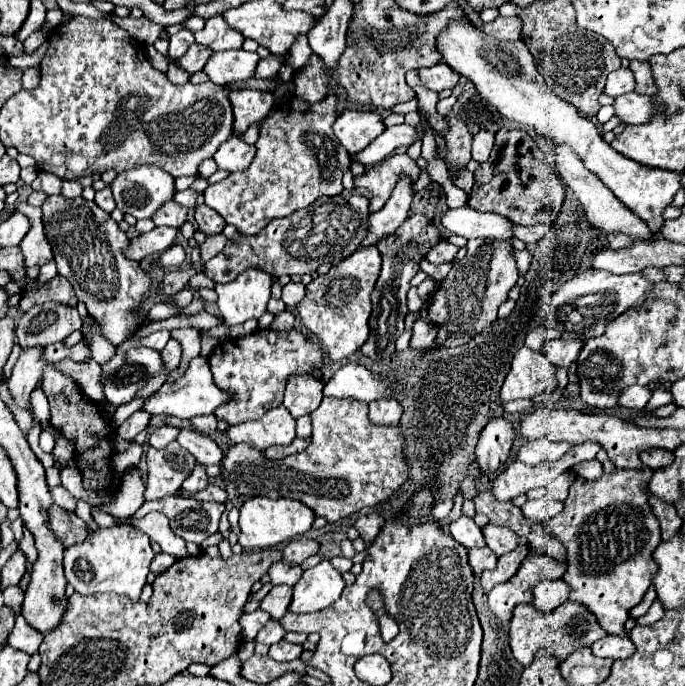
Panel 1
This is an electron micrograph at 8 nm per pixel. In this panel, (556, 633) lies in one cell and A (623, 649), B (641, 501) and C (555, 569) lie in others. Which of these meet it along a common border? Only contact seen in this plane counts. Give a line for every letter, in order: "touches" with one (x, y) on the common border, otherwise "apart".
A: touches (599, 638)
B: touches (591, 614)
C: touches (515, 607)

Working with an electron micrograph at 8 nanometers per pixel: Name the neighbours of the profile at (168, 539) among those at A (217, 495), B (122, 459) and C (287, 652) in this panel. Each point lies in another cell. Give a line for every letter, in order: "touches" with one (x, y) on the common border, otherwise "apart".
A: apart
B: apart
C: apart

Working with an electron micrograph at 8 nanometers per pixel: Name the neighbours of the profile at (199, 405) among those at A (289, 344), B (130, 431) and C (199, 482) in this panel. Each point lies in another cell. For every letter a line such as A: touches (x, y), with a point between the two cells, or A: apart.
A: touches (220, 387)
B: touches (146, 411)
C: apart

